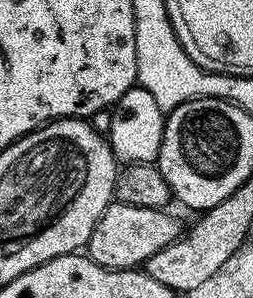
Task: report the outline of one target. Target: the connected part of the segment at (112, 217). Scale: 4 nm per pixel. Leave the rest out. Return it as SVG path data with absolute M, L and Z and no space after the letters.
M117 201L110 203L93 229L86 251L94 263L110 270L129 270L145 264L148 257L179 238L182 228L167 210L144 209Z

